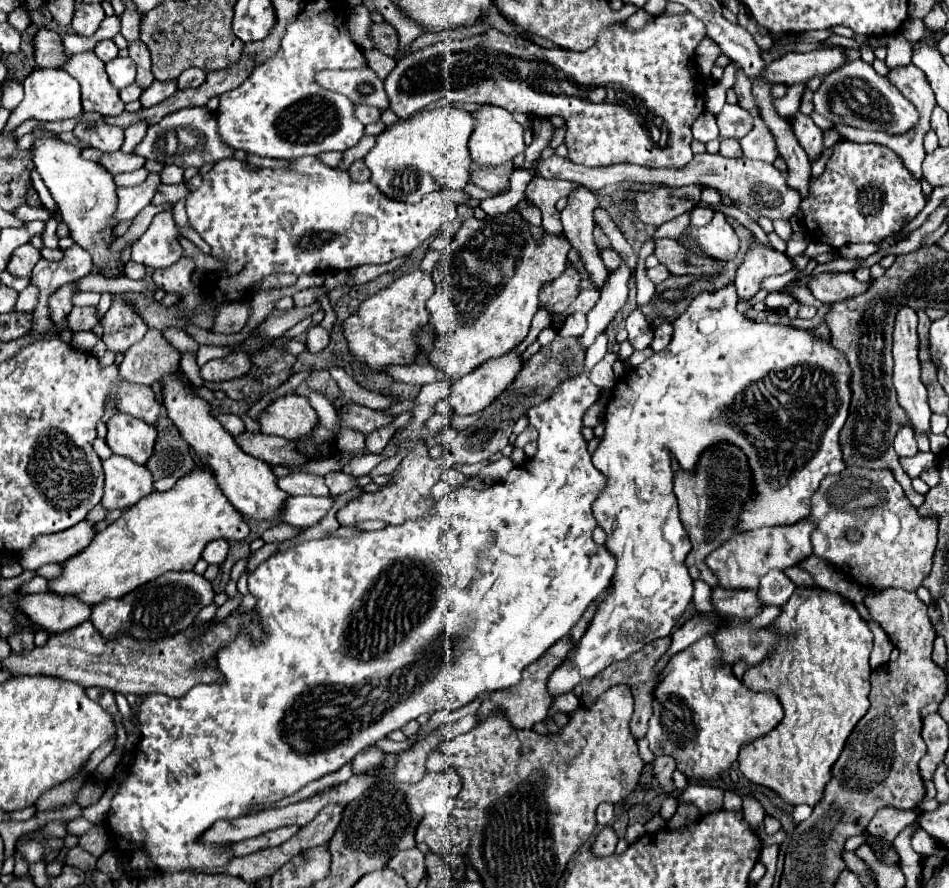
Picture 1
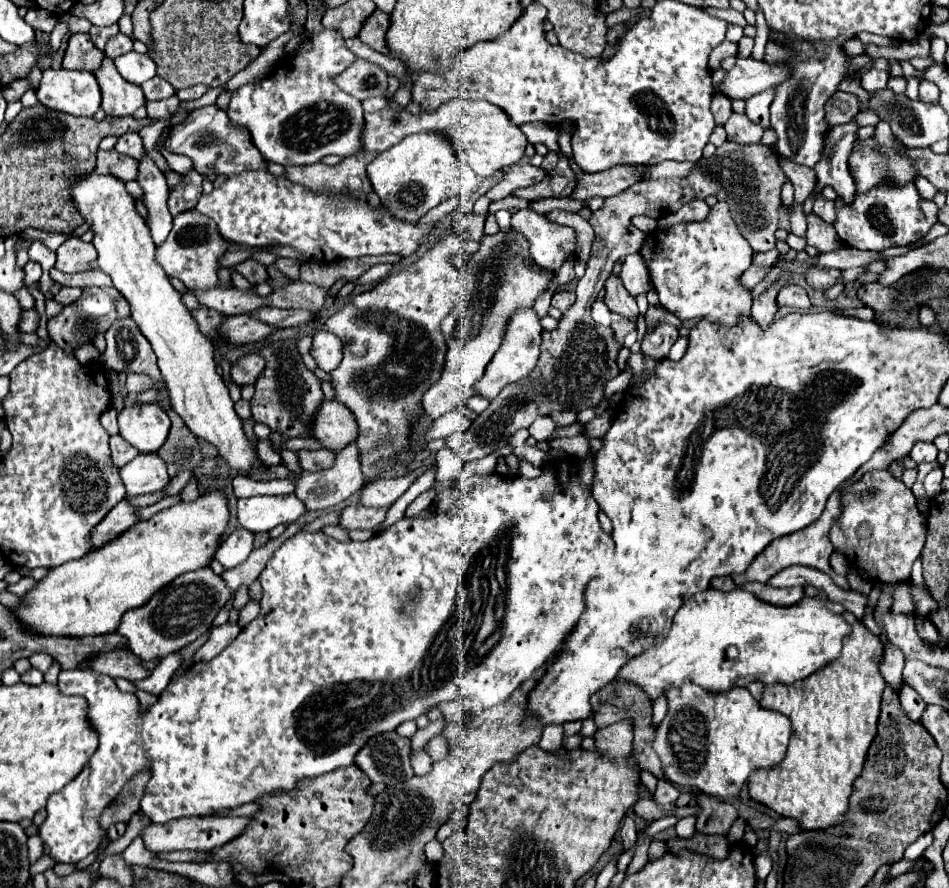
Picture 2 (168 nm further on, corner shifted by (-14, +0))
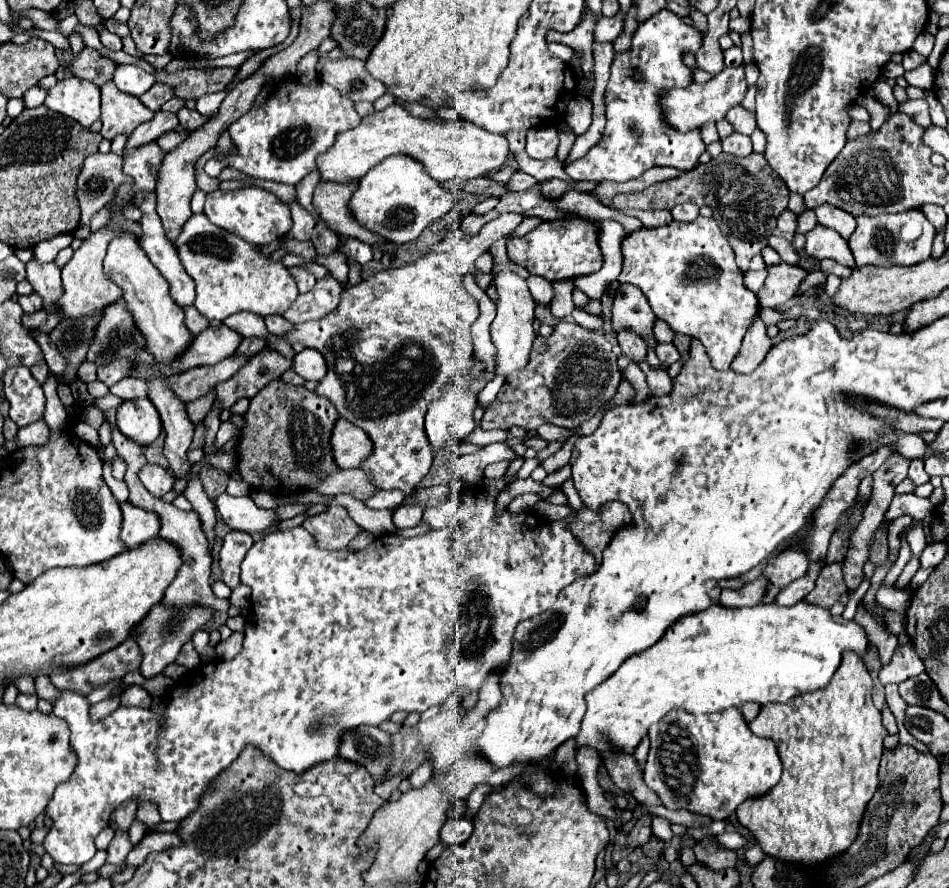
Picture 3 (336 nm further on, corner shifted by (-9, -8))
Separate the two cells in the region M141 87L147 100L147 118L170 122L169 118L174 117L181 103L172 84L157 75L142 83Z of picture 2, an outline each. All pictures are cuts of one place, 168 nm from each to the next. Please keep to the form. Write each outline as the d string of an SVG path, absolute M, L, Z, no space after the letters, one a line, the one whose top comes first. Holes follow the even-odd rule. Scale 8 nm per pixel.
M154 76L147 82L141 84L145 100L152 102L155 100L162 100L175 94L174 87L170 82L160 78L160 76Z
M176 93L168 98L163 98L162 100L147 102L145 105L147 118L153 118L156 121L162 120L170 122L169 118L174 117L180 103L181 100L178 98Z

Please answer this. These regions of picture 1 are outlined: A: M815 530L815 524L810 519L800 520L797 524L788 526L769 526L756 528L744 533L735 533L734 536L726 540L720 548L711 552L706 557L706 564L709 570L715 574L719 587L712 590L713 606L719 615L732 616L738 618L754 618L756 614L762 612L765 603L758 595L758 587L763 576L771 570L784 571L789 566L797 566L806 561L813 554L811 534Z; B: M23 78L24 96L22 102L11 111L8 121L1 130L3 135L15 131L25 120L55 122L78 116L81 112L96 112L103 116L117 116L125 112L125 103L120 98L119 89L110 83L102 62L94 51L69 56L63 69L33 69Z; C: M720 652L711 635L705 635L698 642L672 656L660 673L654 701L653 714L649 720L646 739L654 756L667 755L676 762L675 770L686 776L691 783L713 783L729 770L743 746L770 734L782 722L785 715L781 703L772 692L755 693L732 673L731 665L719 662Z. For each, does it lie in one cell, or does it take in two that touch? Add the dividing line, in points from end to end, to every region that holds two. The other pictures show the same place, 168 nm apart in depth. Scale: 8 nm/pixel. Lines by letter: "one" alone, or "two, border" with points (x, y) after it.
A: two, border (719, 587), (738, 588), (756, 589)
B: two, border (63, 69), (79, 85), (80, 102), (83, 111)
C: one

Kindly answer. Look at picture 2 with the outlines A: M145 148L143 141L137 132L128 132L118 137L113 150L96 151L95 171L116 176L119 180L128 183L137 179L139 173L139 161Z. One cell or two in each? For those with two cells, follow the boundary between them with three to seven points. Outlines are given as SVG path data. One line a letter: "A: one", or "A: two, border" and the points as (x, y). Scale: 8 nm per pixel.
A: two, border (113, 150), (115, 149), (119, 153), (134, 157), (138, 161)

